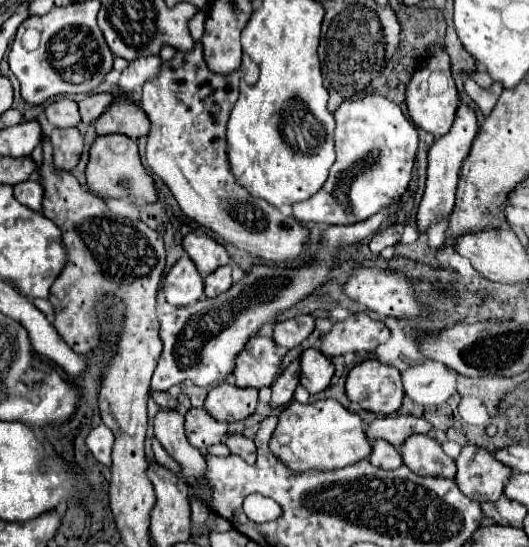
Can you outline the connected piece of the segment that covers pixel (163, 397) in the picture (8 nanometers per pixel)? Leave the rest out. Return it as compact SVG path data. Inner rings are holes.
M150 389L150 397L156 401L156 405L160 409L176 409L178 407L178 401L172 399L166 391L154 391L154 389Z

